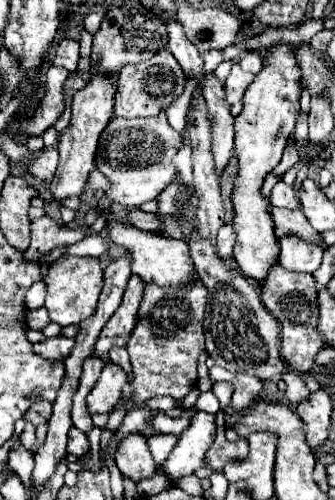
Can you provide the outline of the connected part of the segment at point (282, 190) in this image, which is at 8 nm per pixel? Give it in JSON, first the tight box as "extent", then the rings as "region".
{"extent":[269,180,301,210],"region":[[[281,180],[273,186],[273,192],[271,192],[271,196],[269,196],[269,202],[271,202],[273,206],[281,206],[281,208],[289,208],[289,210],[301,208],[299,202],[297,202],[297,198],[295,198],[293,186],[287,186],[287,184],[281,182]]]}

